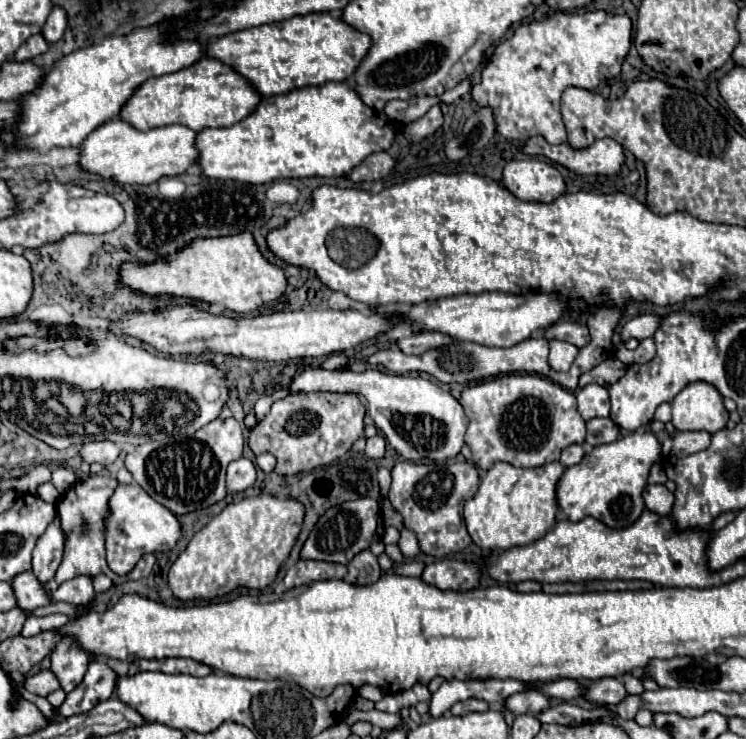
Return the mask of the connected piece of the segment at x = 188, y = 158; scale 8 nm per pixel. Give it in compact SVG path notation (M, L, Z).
M119 117L99 125L79 145L79 167L103 179L113 179L127 185L149 185L161 177L185 173L187 165L197 163L195 131L185 125L167 125L149 131L137 131Z

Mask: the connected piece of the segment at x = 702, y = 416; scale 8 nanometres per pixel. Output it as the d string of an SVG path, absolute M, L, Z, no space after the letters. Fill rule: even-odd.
M689 383L677 397L671 401L673 419L677 431L709 431L715 433L723 429L729 421L729 413L723 407L721 393L705 383Z

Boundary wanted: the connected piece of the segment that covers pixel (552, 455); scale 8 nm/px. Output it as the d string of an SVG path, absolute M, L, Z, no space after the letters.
M501 375L473 387L463 389L459 403L469 417L469 427L465 433L465 443L473 453L473 463L487 471L497 461L511 463L513 467L541 467L559 459L561 451L573 443L585 441L585 421L577 411L575 395L571 395L561 385L539 377L539 375Z

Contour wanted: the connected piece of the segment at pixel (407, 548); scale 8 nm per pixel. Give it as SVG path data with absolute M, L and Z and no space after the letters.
M403 529L403 531L401 531L399 549L401 549L401 553L403 553L405 557L409 557L409 559L413 559L413 557L421 551L421 549L419 549L419 541L417 541L417 537L415 537L413 531L409 531L409 529Z

